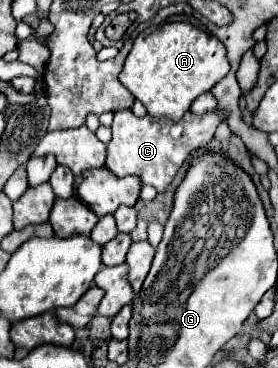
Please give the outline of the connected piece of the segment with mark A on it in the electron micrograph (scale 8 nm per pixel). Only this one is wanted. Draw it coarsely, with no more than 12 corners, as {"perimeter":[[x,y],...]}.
{"perimeter":[[189,21],[134,40],[120,82],[150,118],[178,122],[228,70]]}

